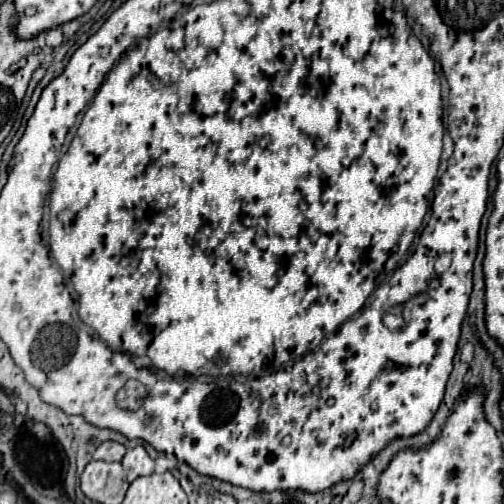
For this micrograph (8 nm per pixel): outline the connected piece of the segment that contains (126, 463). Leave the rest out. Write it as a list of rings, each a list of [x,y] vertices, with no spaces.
[[[134,447],[124,455],[122,467],[126,471],[128,483],[132,483],[136,477],[154,473],[154,459],[150,459],[150,455],[146,453],[144,447]]]

